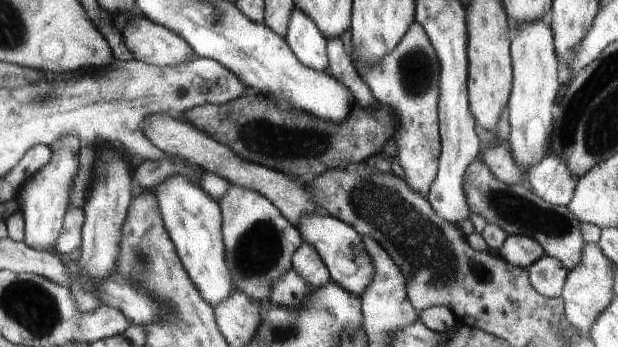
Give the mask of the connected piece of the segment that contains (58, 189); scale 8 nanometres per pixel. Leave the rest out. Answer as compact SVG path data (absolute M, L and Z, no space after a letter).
M67 137L60 141L55 146L52 161L42 171L34 175L29 182L25 182L23 194L21 191L17 193L17 200L24 204L25 242L34 249L47 251L53 248L56 250L56 246L64 234L72 188L76 174L80 169L80 150L80 138Z

